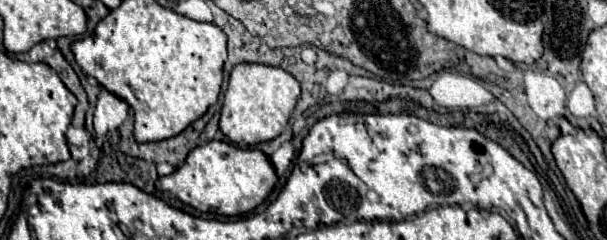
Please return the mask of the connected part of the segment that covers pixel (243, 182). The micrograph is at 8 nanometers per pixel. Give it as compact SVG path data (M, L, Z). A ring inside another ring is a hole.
M212 140L204 146L194 148L182 166L178 166L170 176L158 178L156 188L162 192L174 194L180 202L200 210L216 210L224 216L238 216L252 212L256 206L260 206L270 190L276 184L276 172L270 166L270 158L260 152L258 148L242 150L238 146Z

